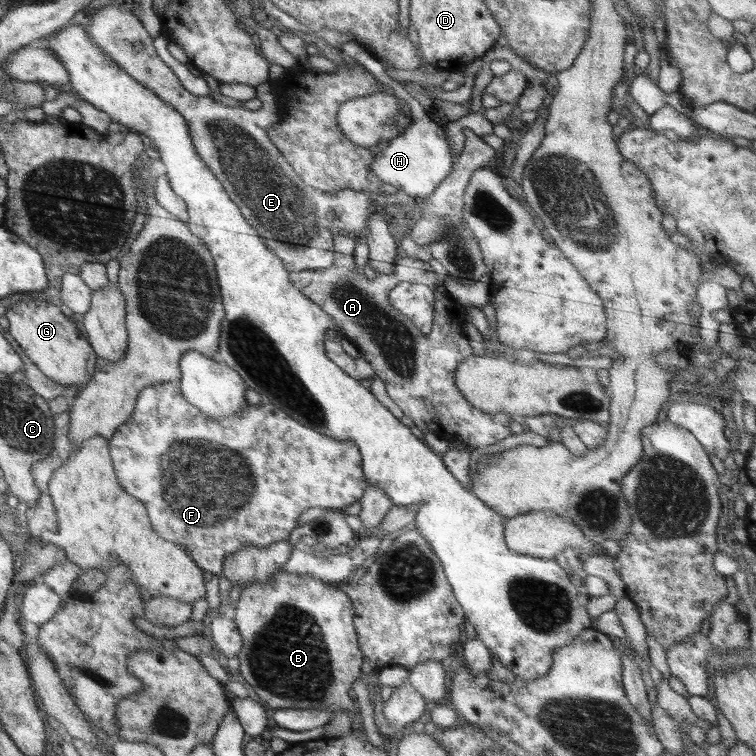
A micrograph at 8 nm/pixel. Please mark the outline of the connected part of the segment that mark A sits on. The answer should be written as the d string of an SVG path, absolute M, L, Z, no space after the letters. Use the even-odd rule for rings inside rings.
M342 233L334 235L333 242L335 259L332 266L289 272L290 282L336 321L344 337L361 350L362 359L380 370L378 378L384 381L388 396L410 417L421 434L439 434L475 448L492 446L512 436L514 433L510 423L515 417L506 413L484 413L472 407L458 391L456 370L460 363L473 354L462 330L468 321L468 311L447 291L442 291L442 284L430 264L399 253L392 274L378 272L374 279L366 279L354 266L356 237ZM399 282L415 282L434 290L433 325L428 334L424 334L406 315L400 314L391 305L389 292Z

